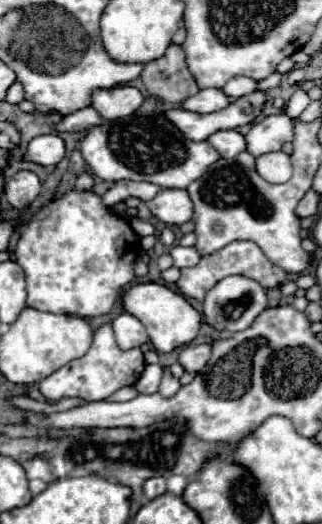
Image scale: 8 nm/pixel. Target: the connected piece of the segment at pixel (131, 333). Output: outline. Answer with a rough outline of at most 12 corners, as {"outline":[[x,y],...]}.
{"outline":[[129,313],[113,323],[121,349],[141,347],[149,341],[145,327]]}

